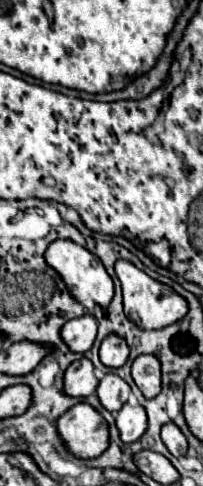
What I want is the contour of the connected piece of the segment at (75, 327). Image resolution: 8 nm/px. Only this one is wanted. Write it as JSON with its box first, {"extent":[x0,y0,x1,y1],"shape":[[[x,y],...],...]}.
{"extent":[60,315,96,353],"shape":[[[84,315],[80,319],[68,321],[60,329],[60,337],[72,353],[86,353],[96,339],[96,331],[96,319],[92,315]]]}

